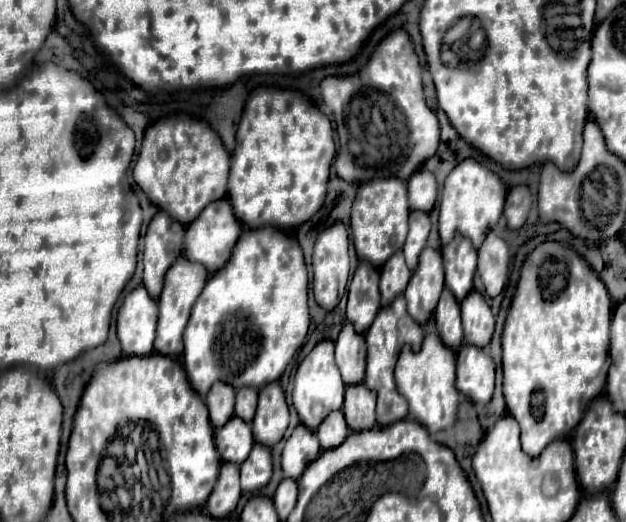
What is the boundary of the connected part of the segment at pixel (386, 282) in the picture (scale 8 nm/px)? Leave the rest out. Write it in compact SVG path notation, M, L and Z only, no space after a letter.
M403 252L393 254L381 268L381 296L383 296L383 306L391 304L395 296L403 294L407 288L407 280L411 278L411 270L405 264Z

